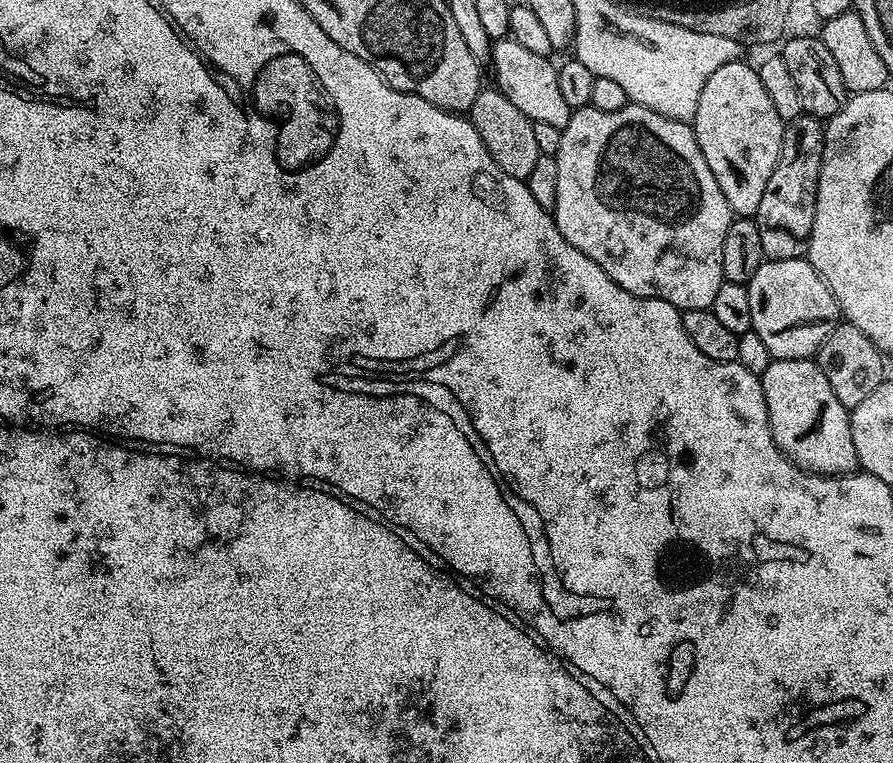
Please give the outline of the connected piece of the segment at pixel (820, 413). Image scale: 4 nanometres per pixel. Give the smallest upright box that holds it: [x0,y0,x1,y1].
[760,359,857,476]

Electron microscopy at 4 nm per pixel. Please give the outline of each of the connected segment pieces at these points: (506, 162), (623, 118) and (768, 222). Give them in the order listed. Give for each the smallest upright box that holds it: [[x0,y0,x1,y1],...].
[[466,86,540,181],[554,102,734,312],[754,114,824,260]]

